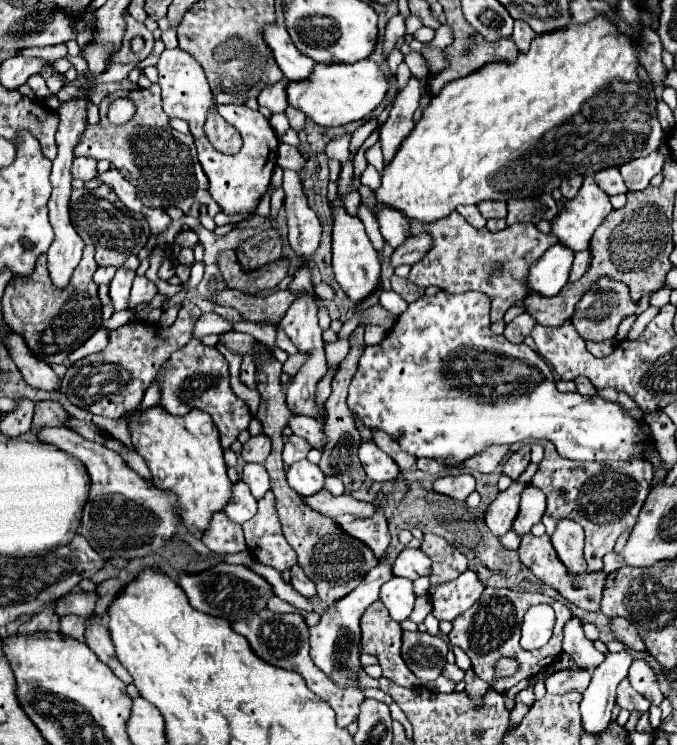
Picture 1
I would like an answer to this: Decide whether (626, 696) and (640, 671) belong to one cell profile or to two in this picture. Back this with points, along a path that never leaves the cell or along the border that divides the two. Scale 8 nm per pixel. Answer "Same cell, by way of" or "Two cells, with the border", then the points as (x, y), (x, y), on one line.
Two cells, with the border (628, 677), (631, 686), (637, 692), (639, 692), (641, 696), (644, 696), (652, 705)

